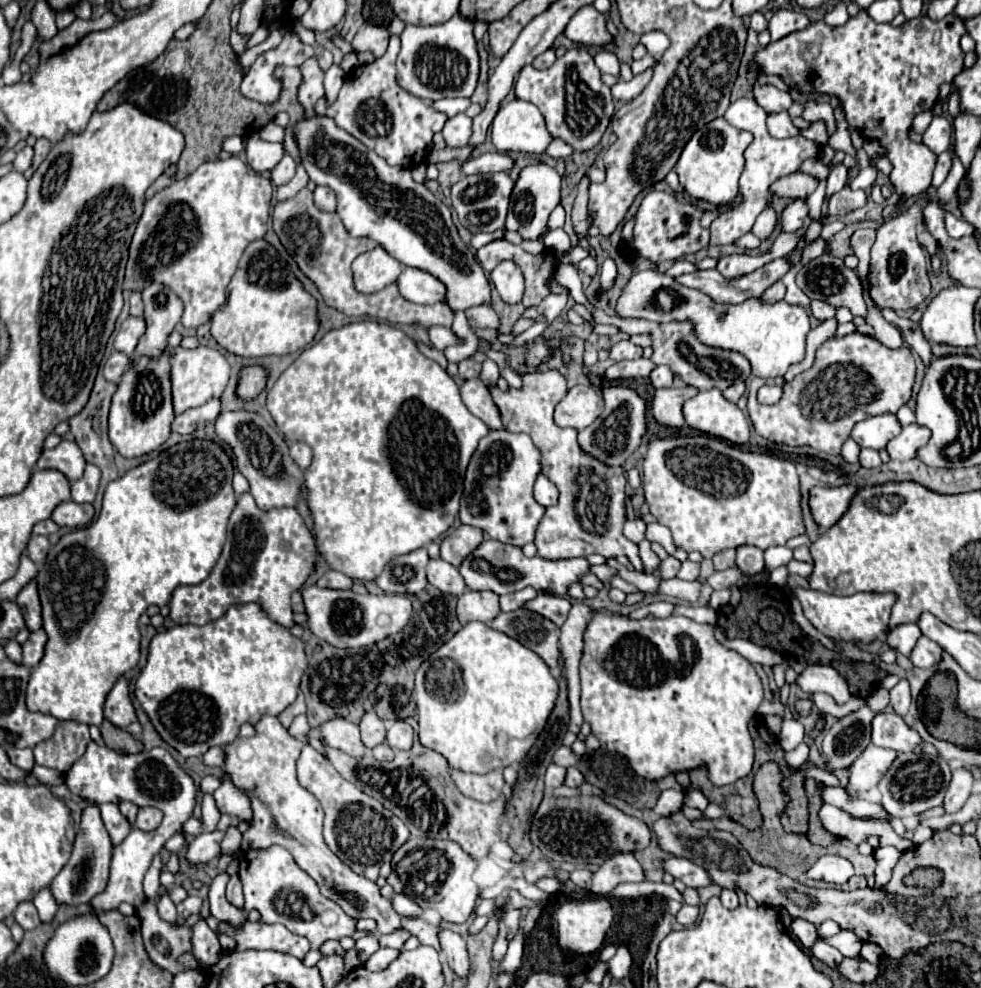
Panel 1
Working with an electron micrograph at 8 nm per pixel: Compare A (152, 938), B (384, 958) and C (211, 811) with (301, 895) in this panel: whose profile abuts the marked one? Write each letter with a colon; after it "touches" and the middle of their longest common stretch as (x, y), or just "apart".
A: apart
B: apart
C: apart

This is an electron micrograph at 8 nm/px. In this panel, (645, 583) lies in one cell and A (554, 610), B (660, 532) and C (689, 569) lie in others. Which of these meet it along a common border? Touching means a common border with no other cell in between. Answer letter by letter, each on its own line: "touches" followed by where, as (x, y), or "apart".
A: apart
B: apart
C: apart

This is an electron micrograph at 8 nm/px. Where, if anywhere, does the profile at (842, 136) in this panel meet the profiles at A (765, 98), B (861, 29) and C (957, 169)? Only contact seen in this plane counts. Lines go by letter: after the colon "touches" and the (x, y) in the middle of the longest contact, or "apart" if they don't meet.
A: apart
B: touches (845, 117)
C: apart

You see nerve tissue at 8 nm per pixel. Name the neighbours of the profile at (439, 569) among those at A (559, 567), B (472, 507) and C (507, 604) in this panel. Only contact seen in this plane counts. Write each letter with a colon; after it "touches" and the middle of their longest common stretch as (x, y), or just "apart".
A: touches (462, 577)
B: apart
C: apart

